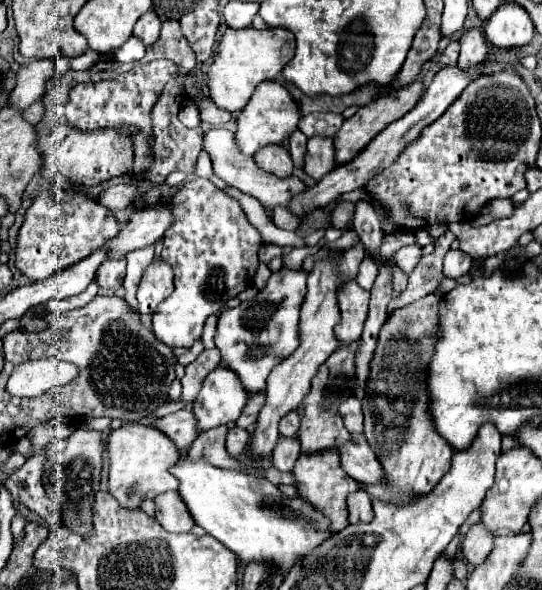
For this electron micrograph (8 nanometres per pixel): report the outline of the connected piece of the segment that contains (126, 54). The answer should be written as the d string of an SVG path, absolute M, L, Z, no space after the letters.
M130 37L130 39L114 53L114 59L116 59L116 61L122 61L122 63L140 61L140 59L144 57L144 51L146 51L146 47L144 47L138 39Z

